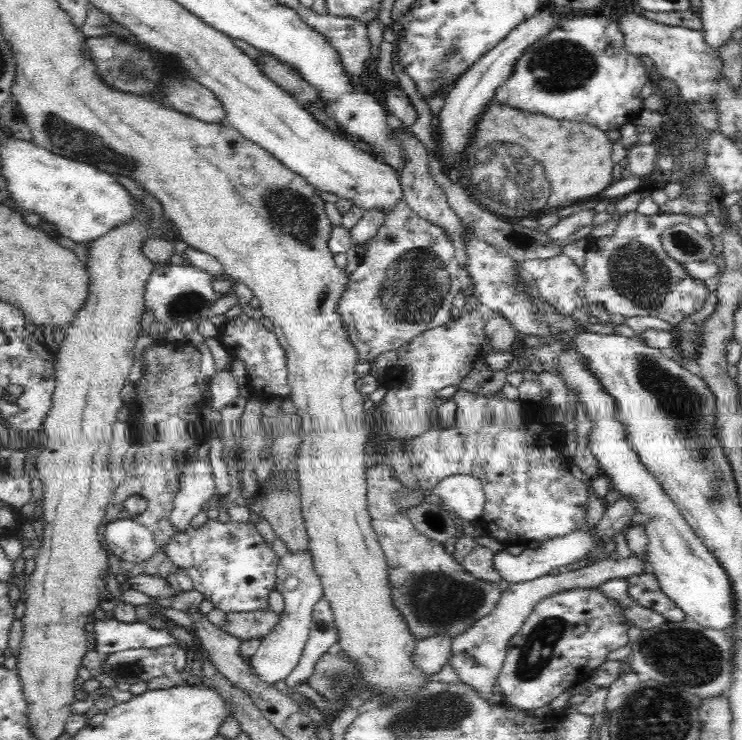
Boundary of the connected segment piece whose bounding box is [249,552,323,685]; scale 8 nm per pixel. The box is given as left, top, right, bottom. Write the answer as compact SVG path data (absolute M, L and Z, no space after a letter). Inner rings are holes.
M310 552L304 554L286 553L279 559L276 570L275 590L283 595L285 608L281 614L280 623L262 638L260 648L249 658L254 673L262 681L273 685L277 680L284 680L298 666L300 654L309 639L310 625L314 606L323 596L323 588L313 568L313 558Z

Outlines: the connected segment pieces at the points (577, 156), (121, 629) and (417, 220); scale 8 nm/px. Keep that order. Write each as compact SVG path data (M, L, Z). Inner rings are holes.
M493 98L480 114L472 142L468 144L464 160L460 162L460 168L455 172L455 180L460 180L459 185L464 187L478 205L507 222L516 223L526 217L538 221L549 211L584 203L614 183L613 162L610 157L613 143L606 137L604 131L590 124L552 120L550 116L546 118L543 113L526 112L523 109L508 108L506 104L500 104ZM542 164L546 168L546 176L552 182L552 196L550 182L544 176L544 168L540 168Z
M108 619L108 622L96 622L96 628L91 631L96 640L95 653L97 654L114 654L124 650L134 650L134 648L154 650L154 648L162 648L162 646L180 647L180 641L174 638L166 629L152 628L148 624L137 621L124 624L116 622L114 619Z
M405 199L385 217L378 234L370 237L360 251L359 266L348 276L347 286L340 295L338 313L347 329L350 343L357 352L357 362L373 365L380 354L399 348L422 332L446 324L452 312L452 300L463 286L462 269L456 259L454 244L437 226L408 208Z

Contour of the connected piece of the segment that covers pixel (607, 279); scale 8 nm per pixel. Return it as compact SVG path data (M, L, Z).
M638 211L623 212L617 216L615 229L610 236L586 241L586 254L582 266L577 266L568 256L558 254L546 260L524 260L521 269L534 280L541 298L547 300L548 304L555 304L564 316L570 316L579 307L588 310L589 304L595 304L598 307L602 306L606 314L620 314L624 318L654 316L675 326L690 314L700 312L710 296L705 281L692 278L684 264L670 257L663 247L662 234L676 224L685 224L702 235L709 232L703 220L692 220L692 216L664 212L644 216Z

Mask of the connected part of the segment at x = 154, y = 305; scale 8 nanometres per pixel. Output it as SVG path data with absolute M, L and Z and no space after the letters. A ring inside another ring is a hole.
M169 263L155 265L145 286L144 308L154 310L155 319L167 327L182 324L188 317L197 321L204 310L214 304L218 294L212 288L213 276L192 265L173 266Z

